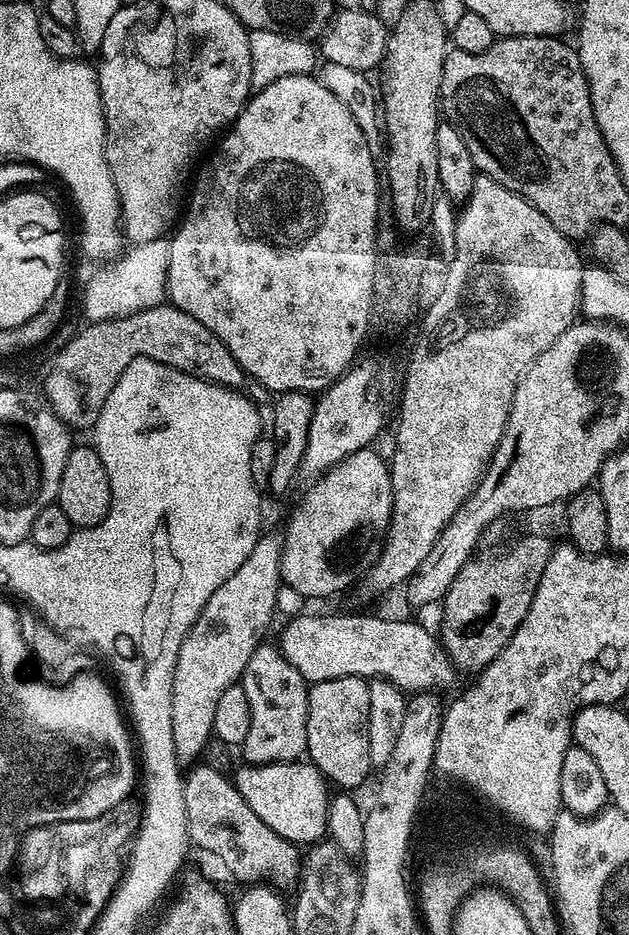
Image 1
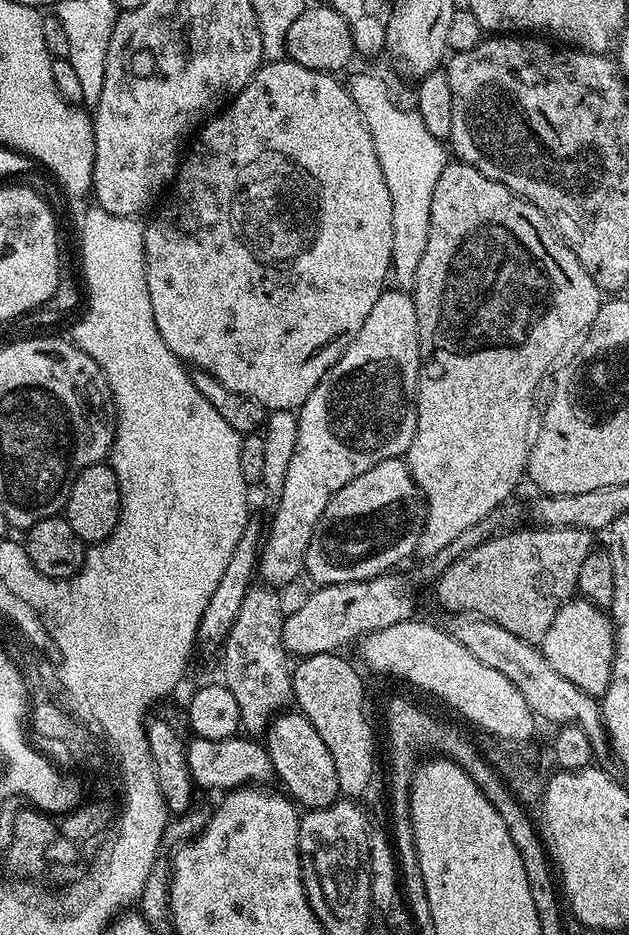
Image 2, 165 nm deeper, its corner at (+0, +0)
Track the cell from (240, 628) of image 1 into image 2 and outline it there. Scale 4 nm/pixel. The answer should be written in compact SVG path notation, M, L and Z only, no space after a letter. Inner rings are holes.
M385 290L378 302L374 302L374 310L366 314L362 330L358 330L348 349L298 409L298 446L294 446L294 458L290 458L290 470L286 470L286 482L278 494L280 501L276 504L272 525L269 528L267 525L266 539L258 555L258 576L263 583L278 590L301 579L306 546L310 546L316 523L322 518L330 498L334 498L346 482L354 482L358 474L366 474L370 466L407 453L410 442L414 442L416 381L419 379L420 339L415 299L404 290Z

